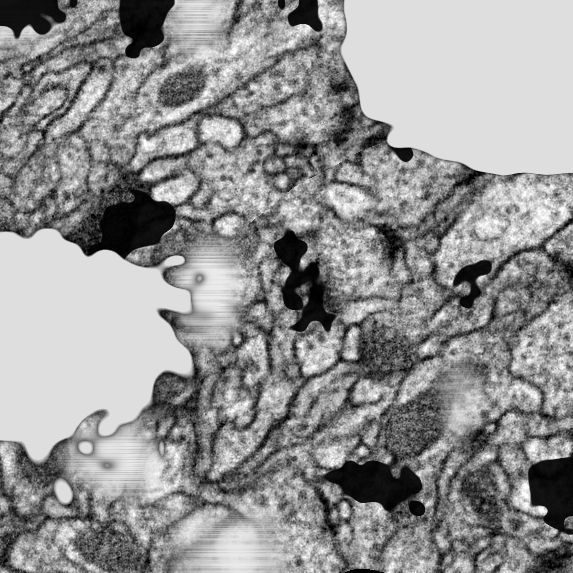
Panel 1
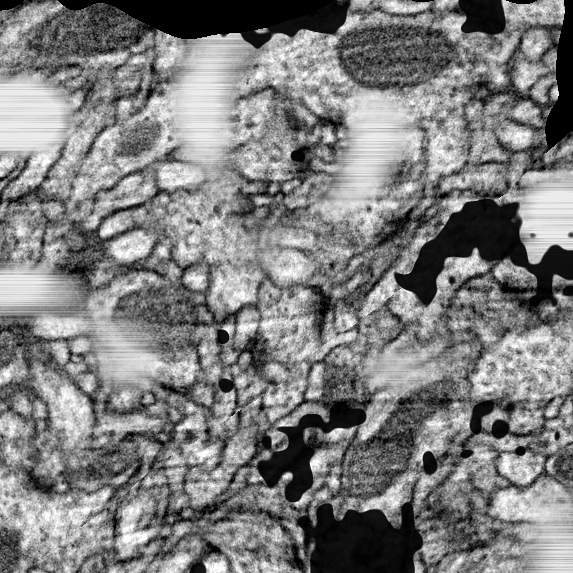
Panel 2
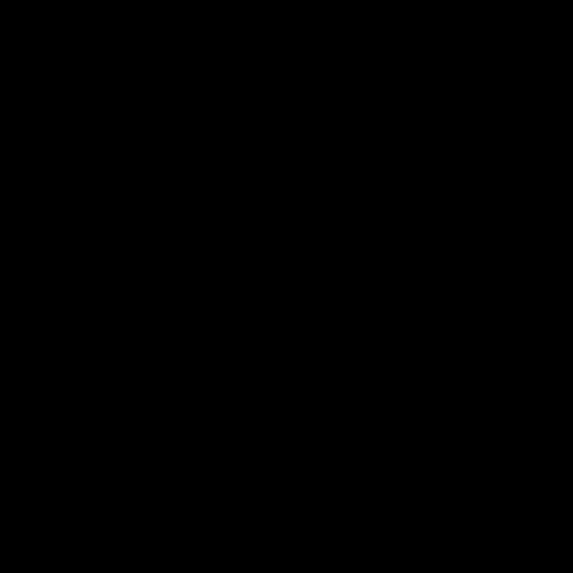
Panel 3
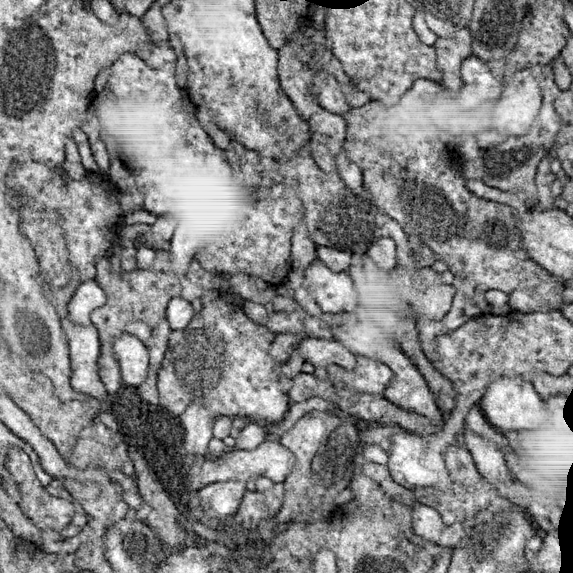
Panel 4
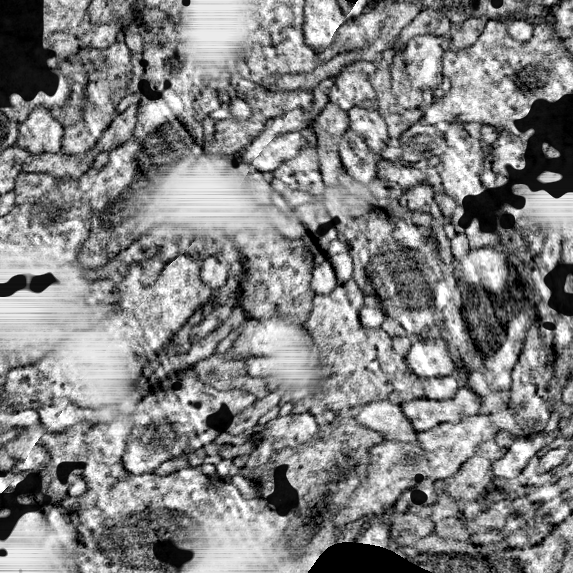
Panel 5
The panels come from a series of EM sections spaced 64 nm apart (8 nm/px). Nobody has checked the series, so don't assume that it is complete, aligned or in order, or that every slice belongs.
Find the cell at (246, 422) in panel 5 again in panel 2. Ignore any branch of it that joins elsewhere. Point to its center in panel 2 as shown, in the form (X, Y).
(310, 190)

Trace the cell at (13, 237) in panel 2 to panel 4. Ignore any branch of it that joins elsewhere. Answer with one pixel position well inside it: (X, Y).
(94, 445)

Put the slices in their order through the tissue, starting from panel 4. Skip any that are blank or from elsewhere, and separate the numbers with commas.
4, 1, 2, 5

